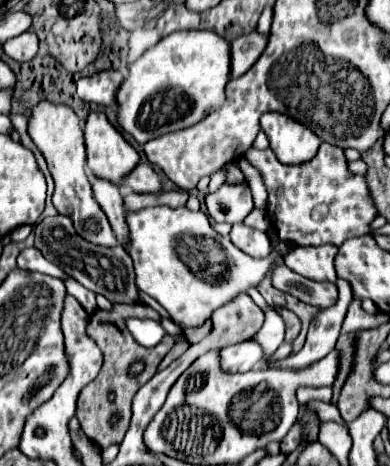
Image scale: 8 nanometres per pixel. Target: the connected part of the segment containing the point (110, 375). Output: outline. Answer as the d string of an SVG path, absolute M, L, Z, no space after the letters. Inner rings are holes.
M134 303L134 305L112 305L110 311L102 311L102 309L96 309L96 313L92 313L92 317L88 319L88 327L86 327L86 333L96 341L96 345L100 347L100 351L104 353L104 365L98 373L98 377L88 383L82 391L80 391L80 397L78 397L78 409L76 409L76 417L82 425L82 431L100 447L100 449L106 449L110 447L112 443L120 445L126 431L128 431L128 425L130 425L130 417L132 417L132 397L134 393L146 383L152 379L152 375L156 373L160 361L164 359L164 355L172 349L172 337L170 335L164 335L164 339L152 347L152 349L144 349L140 347L138 343L132 341L128 329L126 329L126 319L130 317L146 317L146 319L154 319L160 323L160 315L148 307L148 305L142 305L142 303ZM132 361L144 361L146 363L146 369L142 375L138 375L136 379L130 379L128 377L128 365ZM114 393L116 395L116 401L110 403L108 401L108 395ZM114 407L120 411L120 425L118 429L110 427L110 417L114 413Z

